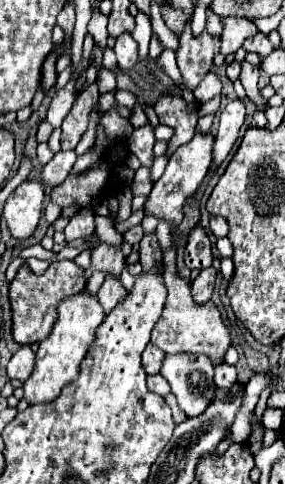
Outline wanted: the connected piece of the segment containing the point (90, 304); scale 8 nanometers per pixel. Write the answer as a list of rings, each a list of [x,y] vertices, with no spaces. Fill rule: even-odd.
[[[78,293],[74,297],[68,297],[58,305],[58,321],[56,321],[50,337],[40,343],[40,349],[36,353],[34,373],[24,383],[24,399],[30,405],[48,403],[48,401],[58,399],[62,389],[70,381],[78,379],[78,369],[80,369],[82,361],[86,359],[90,345],[94,343],[96,331],[102,325],[104,317],[106,317],[106,313],[100,307],[98,299],[90,297],[86,293]]]

